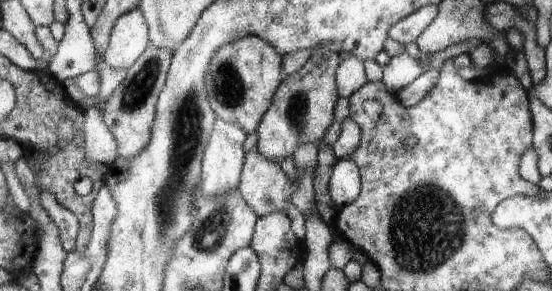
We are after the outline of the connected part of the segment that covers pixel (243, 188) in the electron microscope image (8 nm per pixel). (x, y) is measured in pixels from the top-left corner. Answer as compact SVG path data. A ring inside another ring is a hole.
M255 149L251 150L245 161L244 176L240 178L238 191L258 216L265 216L274 212L288 214L288 217L292 218L293 230L301 237L302 241L304 240L306 235L304 213L292 203L291 193L294 191L292 182L287 178L279 164L263 158L261 153Z

